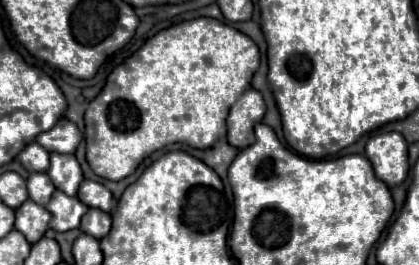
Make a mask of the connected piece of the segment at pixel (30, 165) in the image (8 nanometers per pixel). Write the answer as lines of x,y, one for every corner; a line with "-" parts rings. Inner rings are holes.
31,142
23,152
19,152
17,160
29,170
29,172
45,172
49,166
49,152
45,148
39,148
39,144

